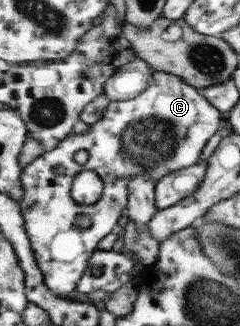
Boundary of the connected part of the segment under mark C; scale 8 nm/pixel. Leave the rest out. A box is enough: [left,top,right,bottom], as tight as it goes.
[21,71,223,299]

